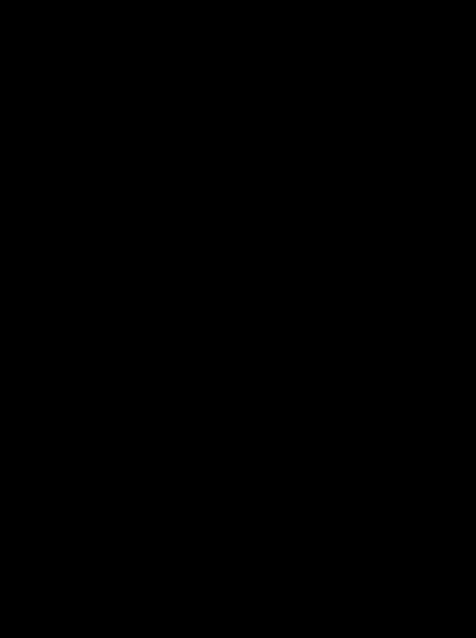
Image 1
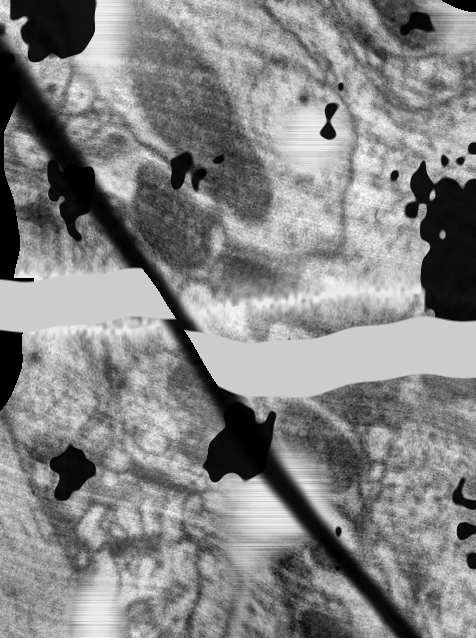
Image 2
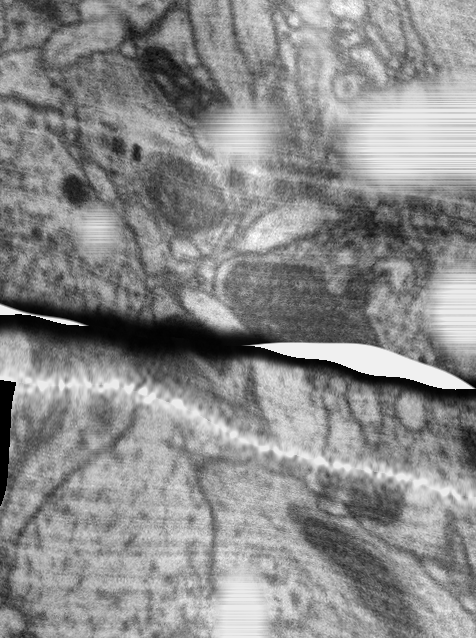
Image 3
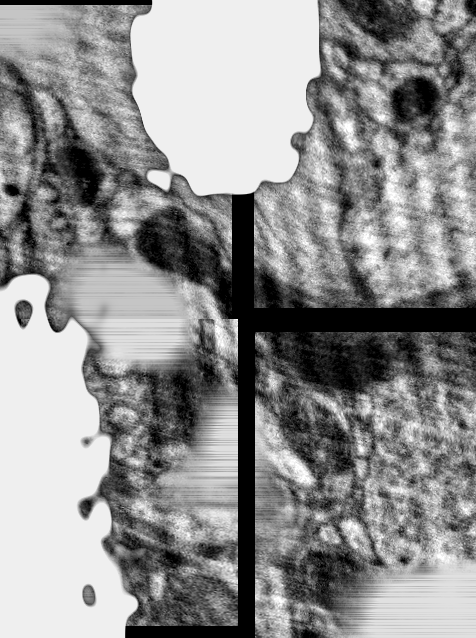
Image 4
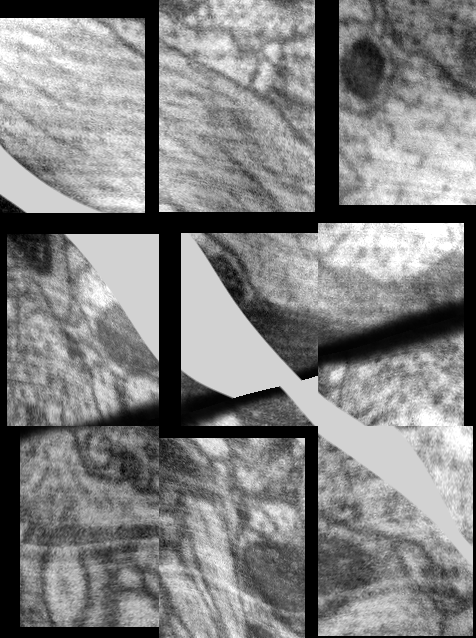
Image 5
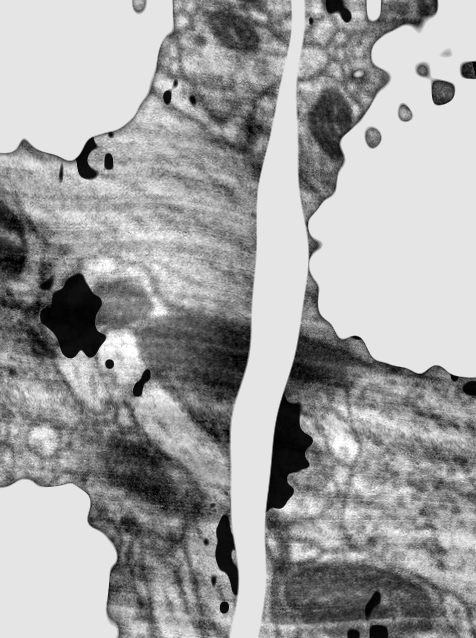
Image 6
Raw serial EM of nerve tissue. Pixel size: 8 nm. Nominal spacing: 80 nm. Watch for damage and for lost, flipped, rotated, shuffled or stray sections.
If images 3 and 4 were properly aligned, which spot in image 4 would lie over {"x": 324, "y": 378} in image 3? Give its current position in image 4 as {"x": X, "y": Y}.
{"x": 202, "y": 343}

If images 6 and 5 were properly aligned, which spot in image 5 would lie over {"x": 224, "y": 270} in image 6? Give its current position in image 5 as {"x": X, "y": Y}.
{"x": 301, "y": 268}

